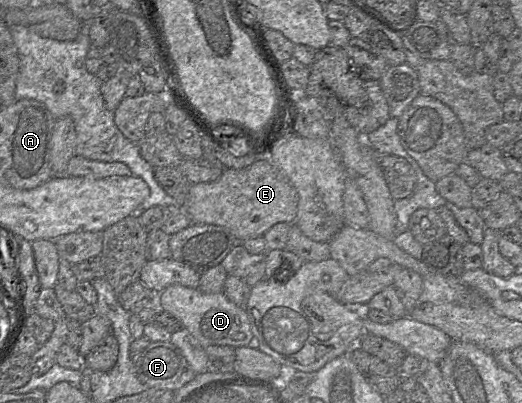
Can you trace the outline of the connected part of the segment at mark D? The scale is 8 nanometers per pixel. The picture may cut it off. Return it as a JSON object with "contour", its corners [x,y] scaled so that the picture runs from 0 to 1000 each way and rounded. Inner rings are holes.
{"contour":[[[330,705],[301,732],[301,762],[333,782],[387,861],[439,859],[448,866],[487,854],[479,797],[467,764],[443,749],[431,730],[398,730],[381,715]]]}

